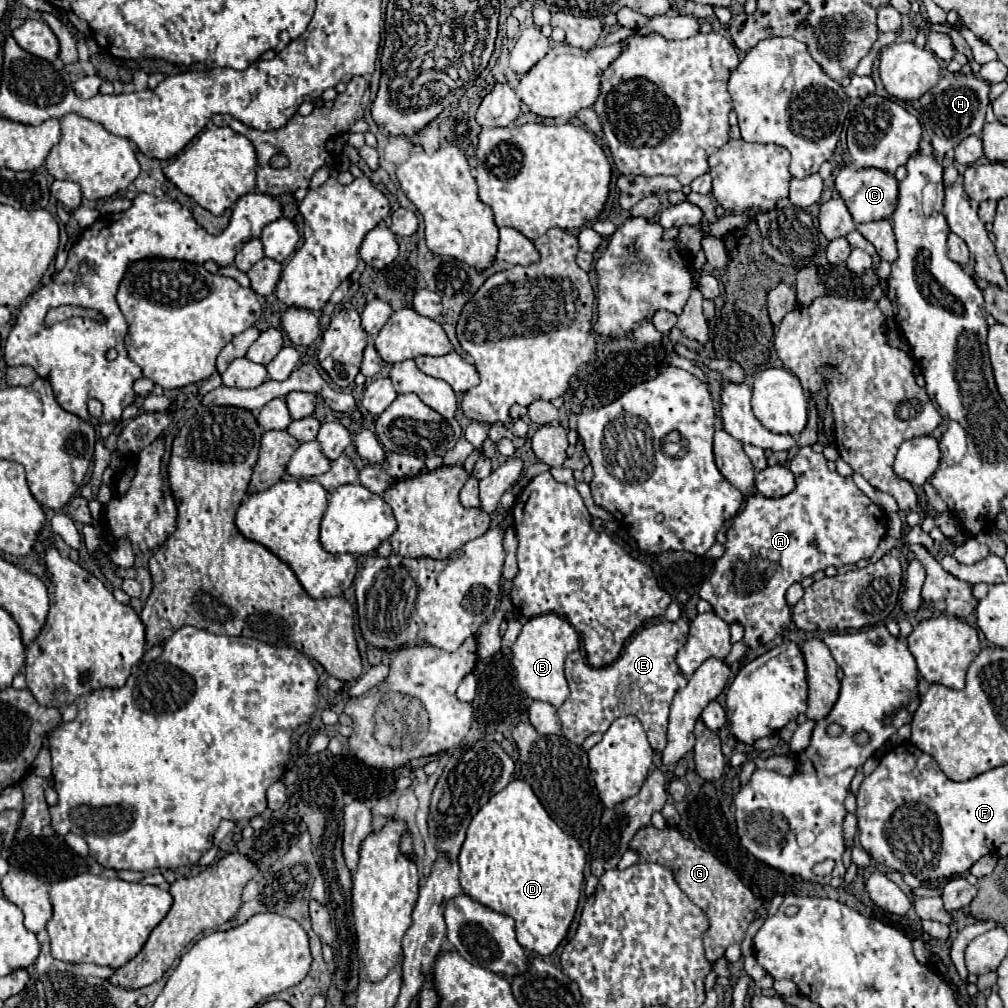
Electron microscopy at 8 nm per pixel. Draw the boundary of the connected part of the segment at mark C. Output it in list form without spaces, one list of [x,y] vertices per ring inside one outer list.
[[[843,168],[835,178],[835,190],[845,200],[855,224],[861,224],[861,222],[883,220],[893,214],[895,204],[897,204],[899,184],[897,184],[895,176],[891,176],[883,170],[877,170],[877,168],[863,168],[863,170]]]

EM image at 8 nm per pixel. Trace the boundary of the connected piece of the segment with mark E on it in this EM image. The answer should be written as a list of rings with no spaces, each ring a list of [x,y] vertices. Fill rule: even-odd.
[[[685,614],[677,622],[661,620],[653,626],[647,624],[627,640],[621,656],[603,668],[589,666],[581,650],[571,652],[565,660],[565,678],[569,682],[571,696],[557,710],[563,724],[563,736],[581,746],[593,732],[605,732],[613,720],[631,714],[643,724],[651,748],[661,752],[667,746],[671,700],[679,688],[687,686],[687,680],[675,662],[677,650],[687,642],[687,632],[689,618]]]

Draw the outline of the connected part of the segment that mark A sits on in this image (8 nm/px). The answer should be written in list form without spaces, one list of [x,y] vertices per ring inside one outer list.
[[[809,446],[799,448],[797,456],[789,462],[791,472],[797,478],[797,486],[783,498],[765,498],[753,494],[745,500],[745,506],[733,518],[727,530],[727,544],[723,558],[717,560],[711,578],[701,586],[699,596],[713,606],[713,612],[727,624],[739,620],[745,628],[745,644],[759,648],[779,636],[791,622],[791,608],[785,602],[785,590],[801,582],[803,578],[825,570],[829,566],[857,564],[863,558],[871,558],[879,546],[879,540],[887,532],[887,514],[873,504],[853,482],[851,476],[841,476],[827,468],[823,454],[813,452]]]

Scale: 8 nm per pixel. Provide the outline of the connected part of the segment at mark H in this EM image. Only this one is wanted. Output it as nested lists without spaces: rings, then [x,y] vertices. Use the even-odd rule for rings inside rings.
[[[961,72],[957,74],[943,74],[939,84],[935,88],[931,88],[925,96],[921,96],[917,100],[917,108],[921,114],[921,122],[925,132],[931,136],[931,144],[933,144],[933,154],[939,162],[943,162],[945,154],[949,150],[953,150],[961,140],[965,140],[971,134],[979,134],[983,124],[985,124],[985,112],[989,106],[989,92],[991,86],[987,80],[965,76]]]

